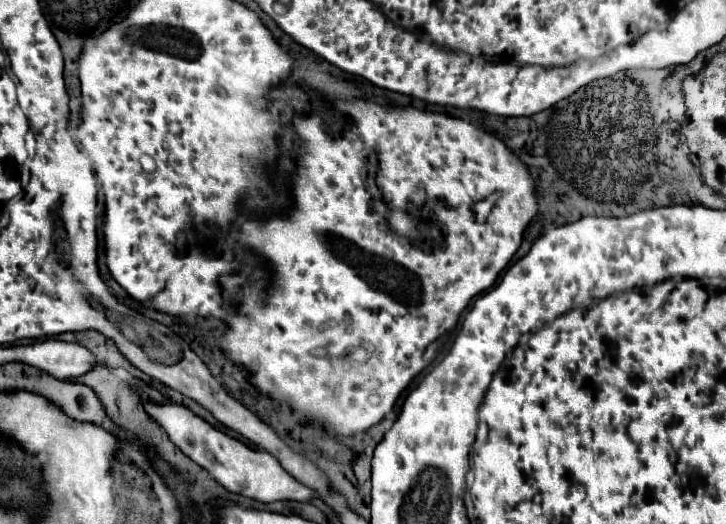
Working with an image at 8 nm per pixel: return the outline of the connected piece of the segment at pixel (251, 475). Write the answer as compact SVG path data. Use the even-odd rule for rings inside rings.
M144 403L146 411L166 429L170 439L182 449L184 455L188 455L192 461L196 461L200 467L208 469L214 479L224 485L228 491L262 501L262 503L272 503L272 501L310 501L316 491L308 489L302 485L298 479L288 475L288 471L282 469L280 461L274 459L272 453L262 451L262 449L250 449L238 439L228 437L226 433L214 429L210 423L194 415L190 409L182 405L154 405L154 403Z

